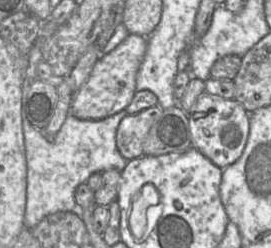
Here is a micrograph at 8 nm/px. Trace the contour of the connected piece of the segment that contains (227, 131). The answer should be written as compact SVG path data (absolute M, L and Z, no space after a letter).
M203 93L188 111L191 147L197 149L221 169L242 155L249 135L249 115L234 99L223 99Z

